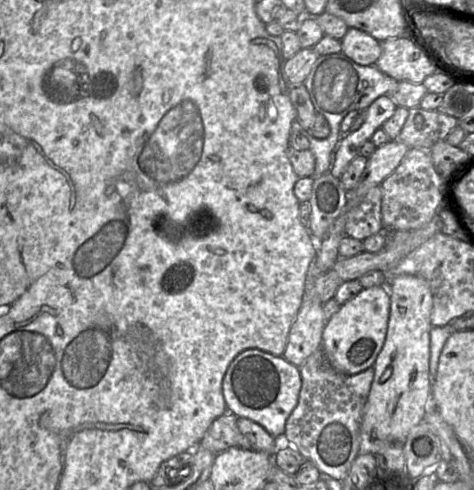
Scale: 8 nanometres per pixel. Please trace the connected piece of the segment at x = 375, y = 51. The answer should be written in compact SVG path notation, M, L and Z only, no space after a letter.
M349 27L341 39L342 52L360 65L375 65L382 52L382 43L368 33Z

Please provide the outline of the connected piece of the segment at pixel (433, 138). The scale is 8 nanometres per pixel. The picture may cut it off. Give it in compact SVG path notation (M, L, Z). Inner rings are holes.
M414 107L409 109L398 139L409 148L431 149L438 141L445 140L457 125L458 119L439 110Z

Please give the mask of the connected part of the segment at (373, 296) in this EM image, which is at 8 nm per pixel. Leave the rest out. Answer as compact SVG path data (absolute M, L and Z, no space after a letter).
M387 286L362 289L326 322L321 349L335 370L354 375L373 366L386 338L390 304Z

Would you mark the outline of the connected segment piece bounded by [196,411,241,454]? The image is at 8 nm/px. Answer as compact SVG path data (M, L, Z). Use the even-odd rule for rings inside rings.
M226 411L211 423L196 447L207 449L215 454L233 446L239 447L241 434L237 419L236 415Z

